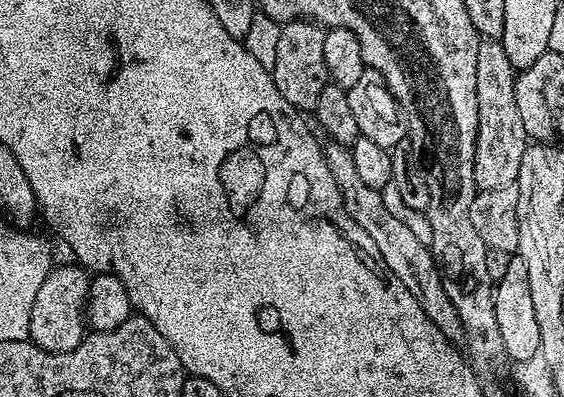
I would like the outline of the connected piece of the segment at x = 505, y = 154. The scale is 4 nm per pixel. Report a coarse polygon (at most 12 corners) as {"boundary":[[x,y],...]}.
{"boundary":[[499,39],[478,45],[474,181],[520,178],[530,136],[517,68]]}

